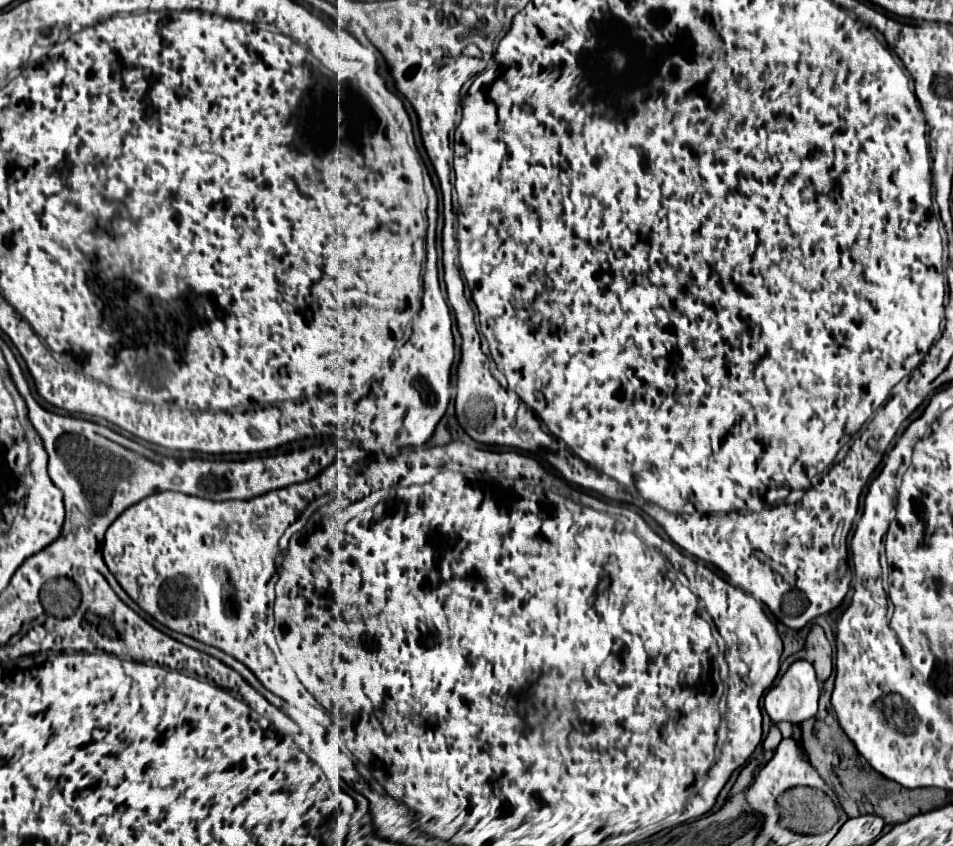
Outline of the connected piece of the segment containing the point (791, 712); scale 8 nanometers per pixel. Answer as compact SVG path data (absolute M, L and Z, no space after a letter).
M793 662L789 666L789 670L779 678L777 686L773 686L767 696L765 696L765 710L771 718L771 722L793 722L793 724L799 724L807 718L811 718L813 714L817 714L817 700L819 700L819 682L817 682L817 676L815 676L815 670L809 662Z

